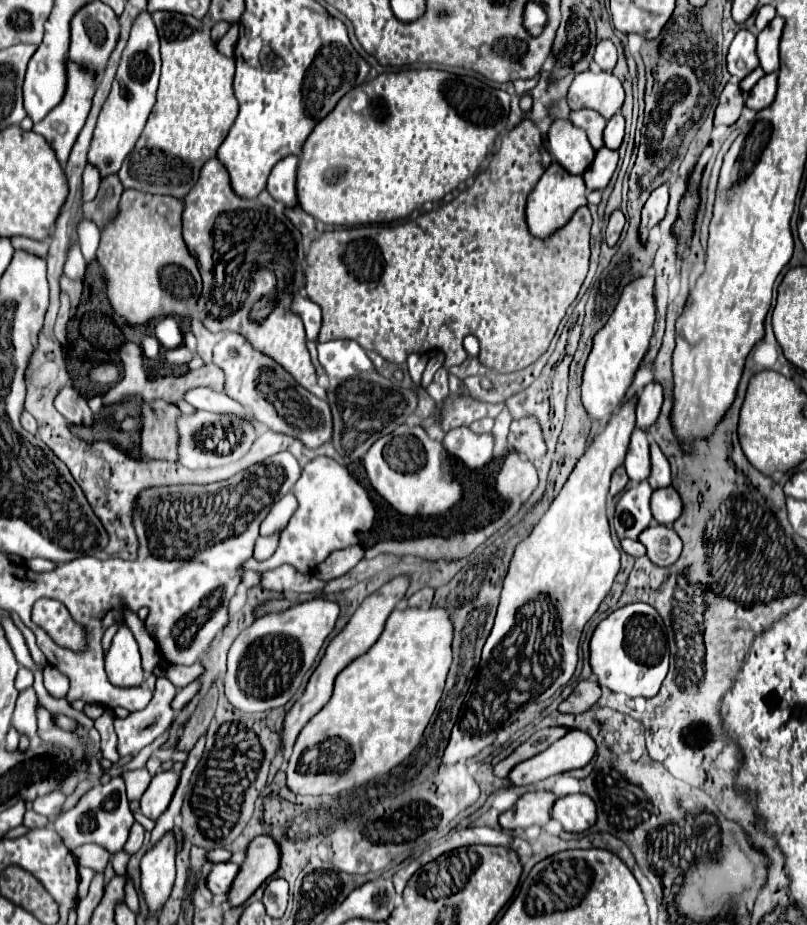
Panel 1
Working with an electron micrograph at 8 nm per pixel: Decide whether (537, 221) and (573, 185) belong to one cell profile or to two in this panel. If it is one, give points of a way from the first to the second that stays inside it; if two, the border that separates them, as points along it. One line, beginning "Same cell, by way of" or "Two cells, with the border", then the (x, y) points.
Same cell, by way of (539, 221)

